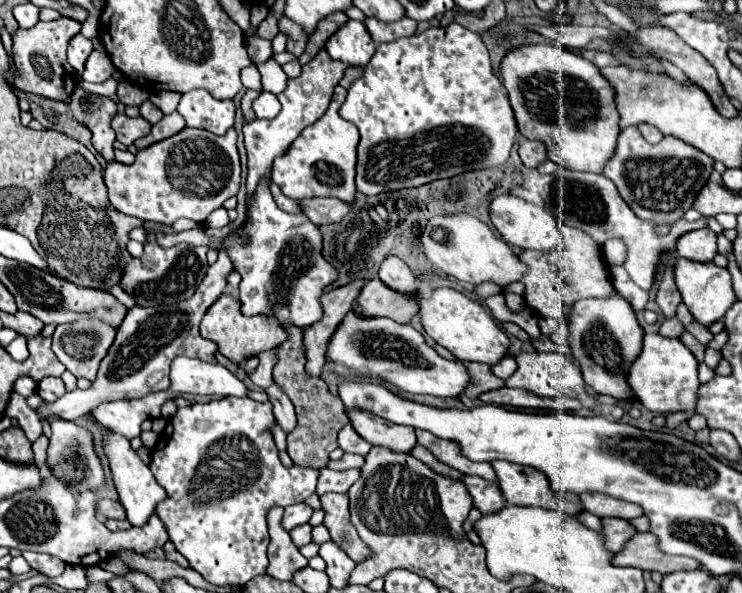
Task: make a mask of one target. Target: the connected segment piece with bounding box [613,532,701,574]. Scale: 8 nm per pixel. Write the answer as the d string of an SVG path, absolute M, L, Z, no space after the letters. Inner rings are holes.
M639 532L635 534L623 552L615 554L613 564L617 566L633 566L641 570L657 570L661 574L677 572L677 570L697 570L701 564L687 556L671 556L661 552L659 542L655 534L651 532Z

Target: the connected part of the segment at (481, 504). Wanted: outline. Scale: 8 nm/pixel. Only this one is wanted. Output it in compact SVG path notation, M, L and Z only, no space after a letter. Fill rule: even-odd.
M465 476L463 484L467 484L467 488L469 488L475 508L479 508L483 514L493 514L493 512L499 512L501 508L505 508L507 502L497 484L491 484L491 482L487 482L483 478L475 478L475 476Z

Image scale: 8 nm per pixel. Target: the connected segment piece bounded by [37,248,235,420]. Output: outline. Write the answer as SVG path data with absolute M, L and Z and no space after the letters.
M225 248L219 250L219 258L213 266L209 266L205 280L199 284L197 292L181 300L177 304L169 306L155 306L155 308L145 308L145 306L133 306L129 308L123 324L117 328L115 342L111 344L107 356L101 360L101 368L97 372L95 382L87 390L73 390L65 392L59 400L45 404L37 408L39 418L65 418L65 420L77 420L83 414L91 412L95 406L101 402L111 402L111 400L129 400L129 398L143 398L147 394L167 390L171 386L169 380L169 366L177 356L189 356L189 358L199 358L203 362L215 364L217 358L217 344L211 340L205 340L199 334L199 322L207 308L227 290L227 276L233 272L233 262L227 254Z

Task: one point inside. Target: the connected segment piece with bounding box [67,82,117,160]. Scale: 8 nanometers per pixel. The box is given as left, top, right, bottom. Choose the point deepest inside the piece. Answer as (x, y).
(96, 112)

